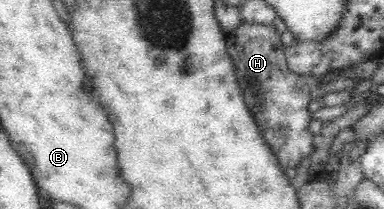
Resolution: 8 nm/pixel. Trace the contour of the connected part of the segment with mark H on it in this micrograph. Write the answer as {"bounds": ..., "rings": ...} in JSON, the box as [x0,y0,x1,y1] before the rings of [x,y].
{"bounds":[224,20,316,168],"rings":[[[242,20],[240,25],[236,25],[234,31],[224,33],[224,37],[228,56],[236,70],[238,86],[240,86],[244,103],[248,112],[252,114],[262,139],[270,146],[274,157],[278,158],[278,165],[282,168],[295,168],[304,155],[312,154],[310,151],[314,147],[313,142],[316,138],[308,130],[308,123],[311,119],[311,111],[308,110],[308,104],[311,102],[308,83],[288,67],[285,48],[273,25],[250,24]]]}

